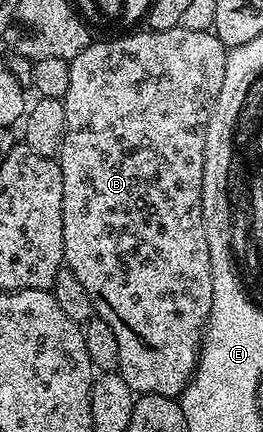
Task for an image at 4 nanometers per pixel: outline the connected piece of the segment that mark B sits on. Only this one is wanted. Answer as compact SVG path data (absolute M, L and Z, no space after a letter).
M172 27L166 31L142 29L138 35L121 35L118 39L90 42L74 59L69 60L71 85L67 85L64 105L67 109L67 129L63 137L59 162L63 173L63 249L64 266L87 289L95 315L111 325L119 343L117 371L138 396L162 395L168 399L180 396L197 370L197 356L213 304L211 285L211 253L207 253L207 233L203 233L203 145L207 121L223 86L223 69L227 49L212 31L196 31Z

